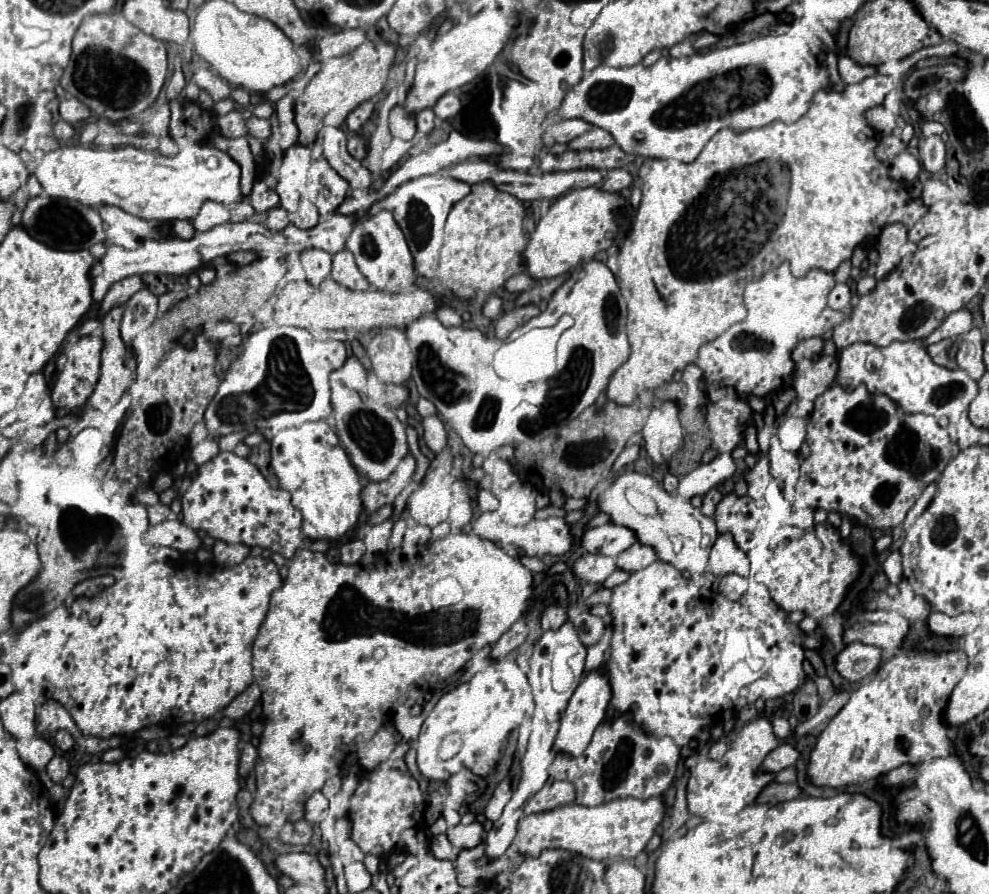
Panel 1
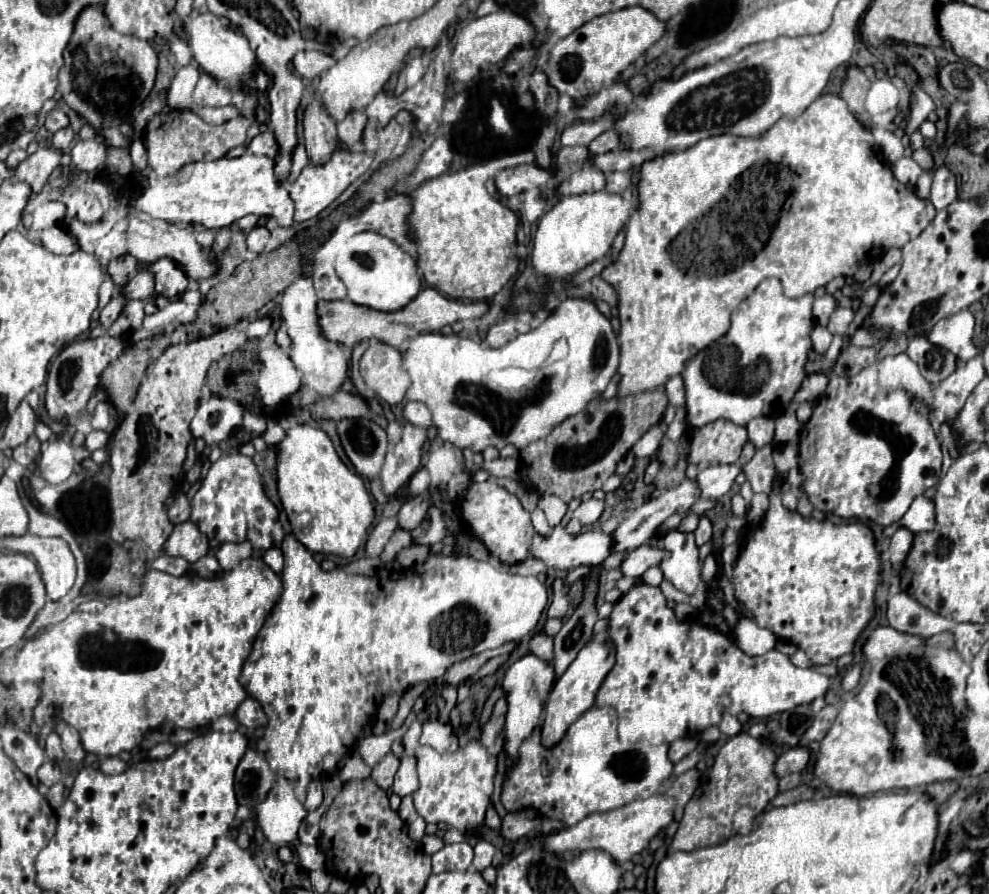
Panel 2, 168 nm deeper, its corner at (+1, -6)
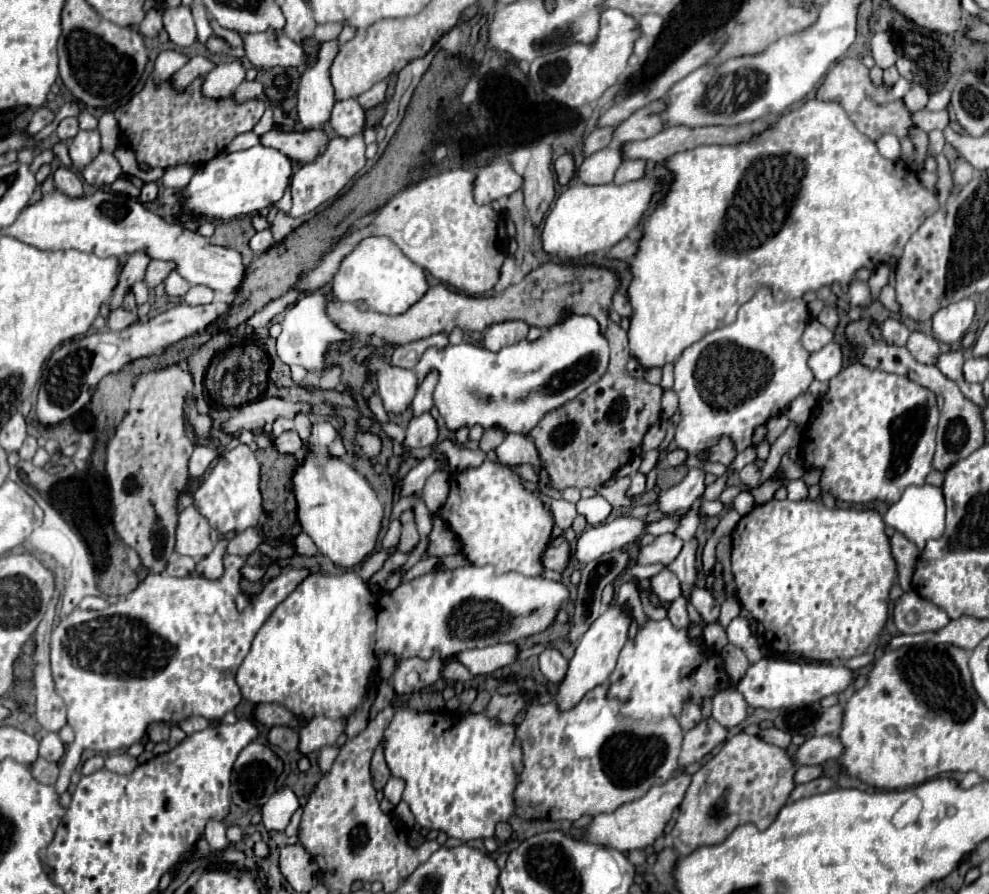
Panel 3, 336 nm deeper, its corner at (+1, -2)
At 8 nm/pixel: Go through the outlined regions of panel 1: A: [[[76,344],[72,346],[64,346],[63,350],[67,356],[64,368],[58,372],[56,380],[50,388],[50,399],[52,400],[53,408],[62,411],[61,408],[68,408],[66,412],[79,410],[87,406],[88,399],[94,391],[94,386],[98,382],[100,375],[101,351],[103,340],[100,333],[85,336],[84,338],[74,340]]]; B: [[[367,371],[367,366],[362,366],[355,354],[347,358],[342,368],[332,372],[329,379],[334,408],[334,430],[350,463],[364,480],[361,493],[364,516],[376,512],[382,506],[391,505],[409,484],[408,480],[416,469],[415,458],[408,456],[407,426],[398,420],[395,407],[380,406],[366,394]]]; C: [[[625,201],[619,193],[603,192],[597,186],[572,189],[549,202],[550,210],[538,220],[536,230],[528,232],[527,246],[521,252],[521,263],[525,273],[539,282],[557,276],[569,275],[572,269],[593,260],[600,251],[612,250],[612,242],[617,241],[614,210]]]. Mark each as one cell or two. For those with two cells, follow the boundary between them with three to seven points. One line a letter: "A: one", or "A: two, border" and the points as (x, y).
A: one
B: two, border (407, 456), (397, 464), (386, 479), (381, 481), (367, 480), (364, 482)
C: one

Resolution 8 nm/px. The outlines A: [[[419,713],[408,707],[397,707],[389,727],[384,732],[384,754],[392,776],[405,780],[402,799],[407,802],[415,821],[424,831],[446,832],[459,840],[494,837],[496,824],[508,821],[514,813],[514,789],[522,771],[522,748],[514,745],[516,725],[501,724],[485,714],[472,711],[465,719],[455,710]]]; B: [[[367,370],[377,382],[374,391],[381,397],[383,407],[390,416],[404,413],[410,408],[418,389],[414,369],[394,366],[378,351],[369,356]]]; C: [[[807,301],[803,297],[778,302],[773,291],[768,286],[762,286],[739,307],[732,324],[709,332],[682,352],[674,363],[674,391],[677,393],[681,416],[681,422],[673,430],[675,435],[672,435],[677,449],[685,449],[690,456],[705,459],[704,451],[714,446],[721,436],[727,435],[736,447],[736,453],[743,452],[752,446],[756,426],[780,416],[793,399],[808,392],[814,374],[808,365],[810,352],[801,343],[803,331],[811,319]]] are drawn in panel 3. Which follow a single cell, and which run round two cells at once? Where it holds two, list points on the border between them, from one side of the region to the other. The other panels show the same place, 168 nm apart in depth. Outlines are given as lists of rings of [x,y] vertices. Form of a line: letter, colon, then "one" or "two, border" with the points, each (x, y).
A: one
B: one
C: one

